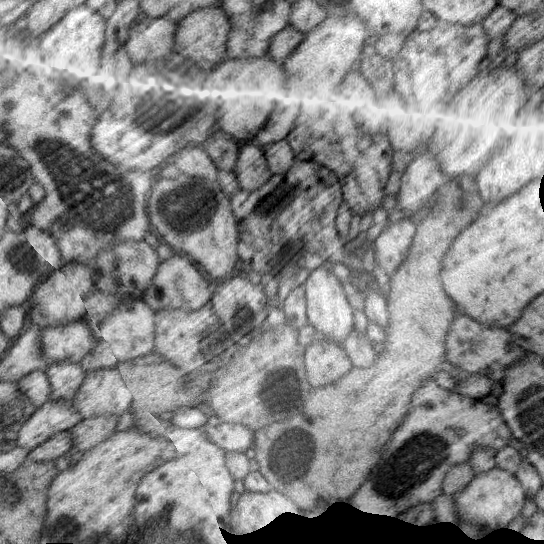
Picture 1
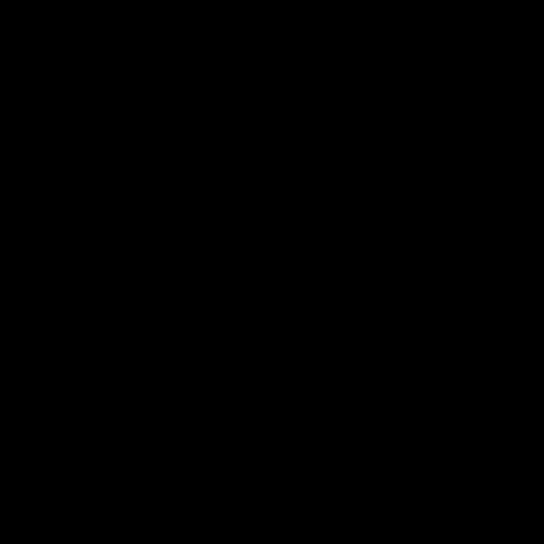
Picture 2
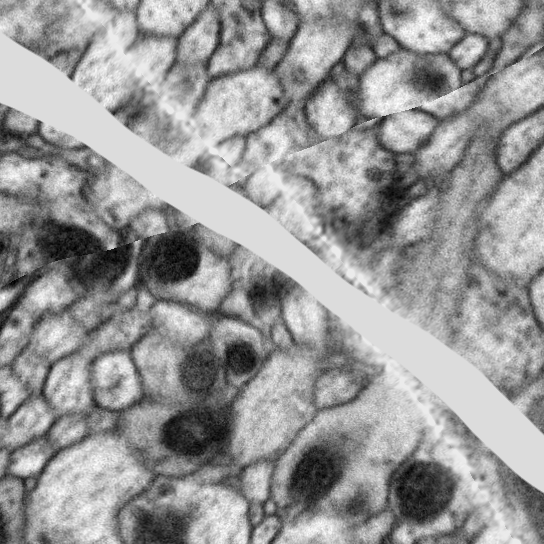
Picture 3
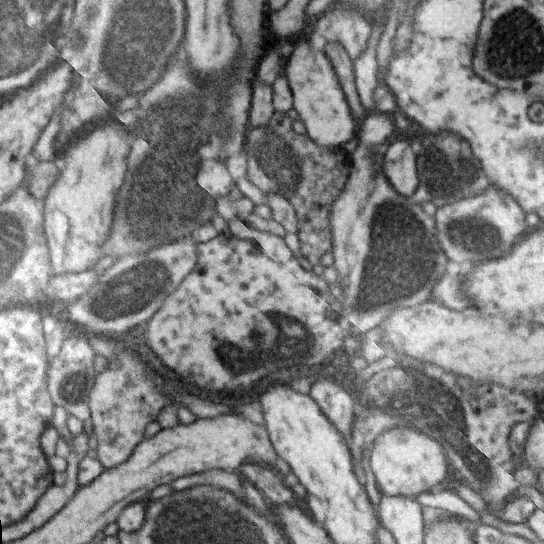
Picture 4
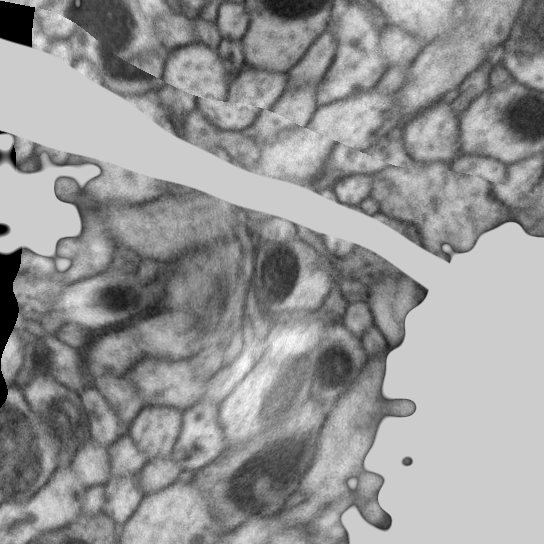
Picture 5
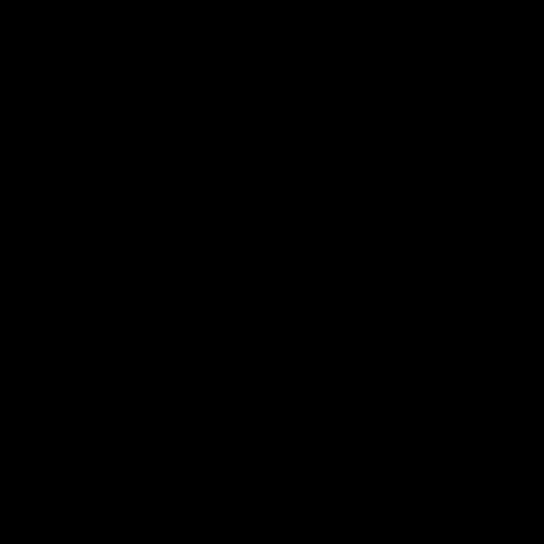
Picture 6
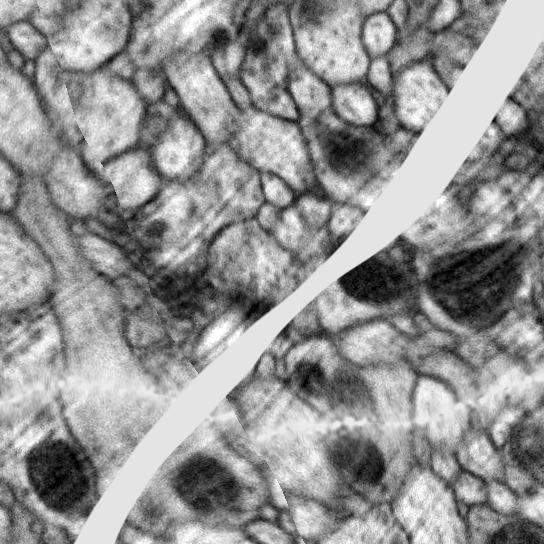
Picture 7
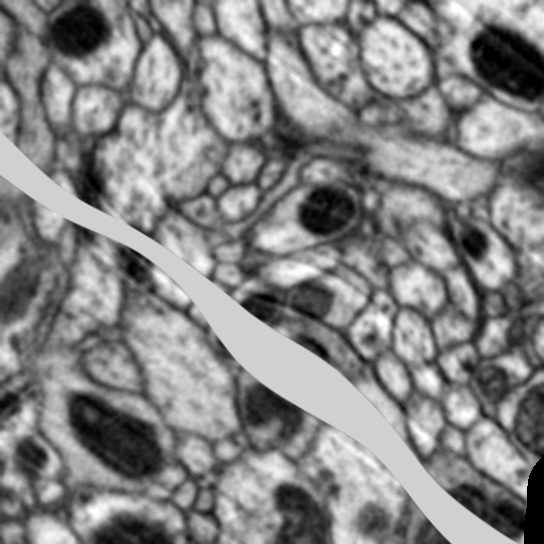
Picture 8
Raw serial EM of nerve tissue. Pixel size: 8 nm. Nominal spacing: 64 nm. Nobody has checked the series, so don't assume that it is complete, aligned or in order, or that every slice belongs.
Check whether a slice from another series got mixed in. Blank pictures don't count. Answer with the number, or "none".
4

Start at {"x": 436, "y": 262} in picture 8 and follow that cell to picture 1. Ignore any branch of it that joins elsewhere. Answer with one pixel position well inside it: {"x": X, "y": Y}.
{"x": 59, "y": 298}

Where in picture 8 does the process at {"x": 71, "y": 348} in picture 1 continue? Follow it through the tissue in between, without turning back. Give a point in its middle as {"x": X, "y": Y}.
{"x": 413, "y": 285}

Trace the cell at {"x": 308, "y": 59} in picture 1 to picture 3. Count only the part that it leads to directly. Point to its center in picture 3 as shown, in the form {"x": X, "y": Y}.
{"x": 320, "y": 44}

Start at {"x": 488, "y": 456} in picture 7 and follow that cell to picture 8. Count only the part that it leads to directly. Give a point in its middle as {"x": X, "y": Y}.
{"x": 427, "y": 379}

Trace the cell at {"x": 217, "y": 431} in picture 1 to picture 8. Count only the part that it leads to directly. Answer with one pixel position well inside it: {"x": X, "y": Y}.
{"x": 195, "y": 453}

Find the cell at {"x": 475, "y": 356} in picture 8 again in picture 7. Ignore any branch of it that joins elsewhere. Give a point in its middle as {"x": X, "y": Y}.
{"x": 501, "y": 426}

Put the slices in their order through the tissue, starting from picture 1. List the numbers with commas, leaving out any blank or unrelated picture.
1, 7, 3, 5, 8

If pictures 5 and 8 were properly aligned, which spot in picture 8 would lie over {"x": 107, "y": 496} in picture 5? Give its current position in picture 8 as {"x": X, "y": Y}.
{"x": 444, "y": 433}

